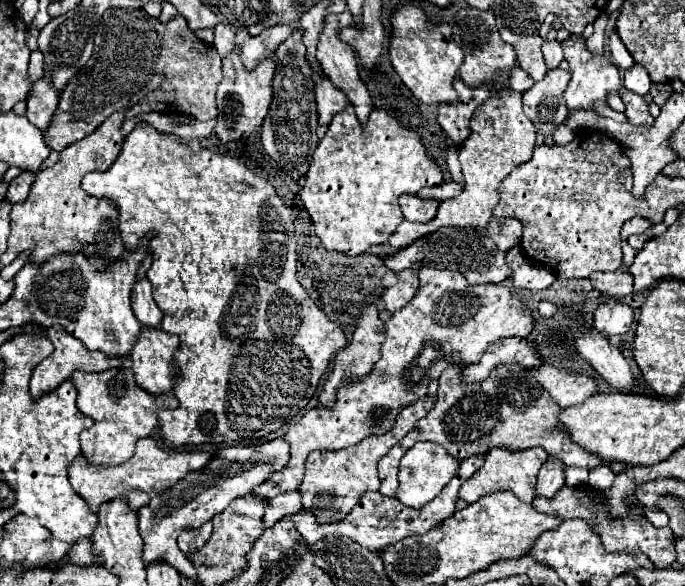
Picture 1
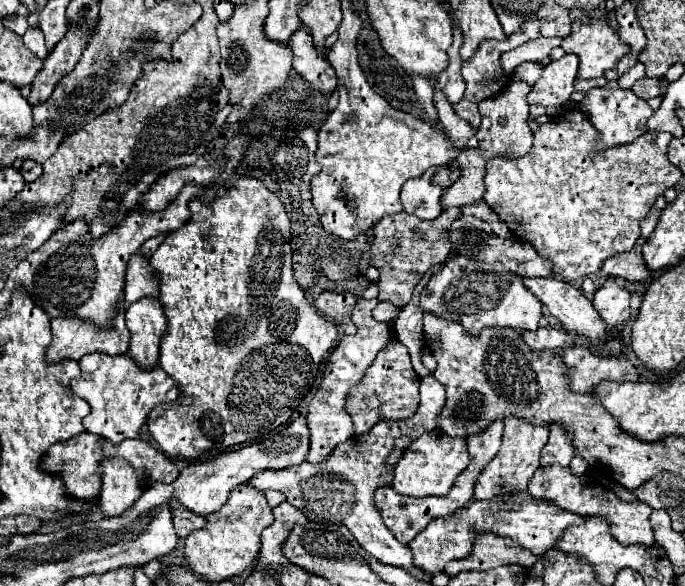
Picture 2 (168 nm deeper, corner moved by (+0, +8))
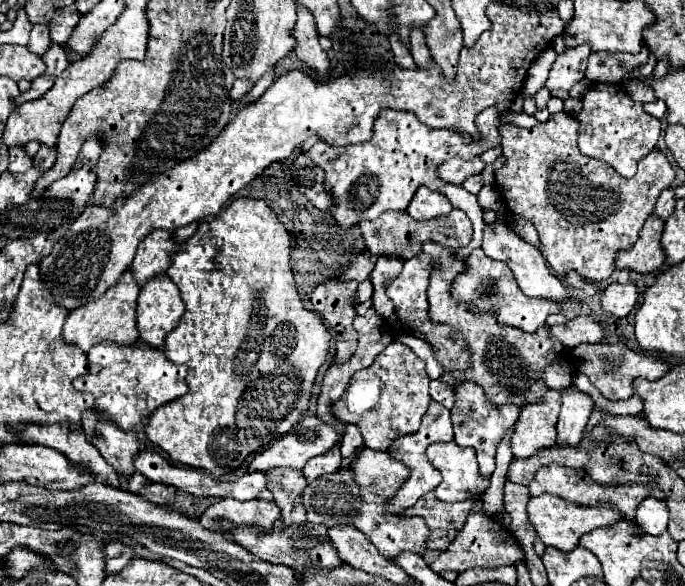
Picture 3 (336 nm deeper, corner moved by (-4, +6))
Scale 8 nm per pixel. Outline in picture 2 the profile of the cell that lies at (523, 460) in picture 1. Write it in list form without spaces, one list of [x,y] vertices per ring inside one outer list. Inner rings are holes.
[[[506,418],[504,424],[506,426],[504,426],[504,436],[502,436],[502,446],[498,454],[492,458],[492,464],[488,464],[488,468],[484,468],[482,474],[478,476],[478,482],[474,488],[476,500],[494,498],[508,492],[524,492],[530,478],[540,466],[540,452],[544,444],[548,442],[548,426],[534,426],[520,418]]]

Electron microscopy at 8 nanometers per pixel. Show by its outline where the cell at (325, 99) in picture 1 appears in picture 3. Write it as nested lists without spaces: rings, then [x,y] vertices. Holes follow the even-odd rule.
[[[298,8],[294,38],[296,38],[294,52],[296,52],[298,60],[304,62],[308,68],[312,68],[320,78],[330,78],[330,74],[332,74],[330,58],[318,44],[318,34],[316,34],[312,14],[308,14],[308,10],[304,10],[304,8]]]

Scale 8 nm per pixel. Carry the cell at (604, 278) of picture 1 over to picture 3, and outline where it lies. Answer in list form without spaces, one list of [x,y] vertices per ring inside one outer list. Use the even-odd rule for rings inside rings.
[[[654,214],[644,224],[638,242],[630,250],[620,250],[616,258],[616,268],[634,270],[640,274],[650,274],[664,264],[664,252],[660,250],[660,236],[664,222]]]

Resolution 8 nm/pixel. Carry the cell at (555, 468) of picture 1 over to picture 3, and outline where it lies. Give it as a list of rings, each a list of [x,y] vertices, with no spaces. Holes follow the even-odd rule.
[[[570,388],[568,394],[562,396],[562,410],[558,416],[558,444],[578,446],[582,432],[592,414],[592,398],[578,388]]]

